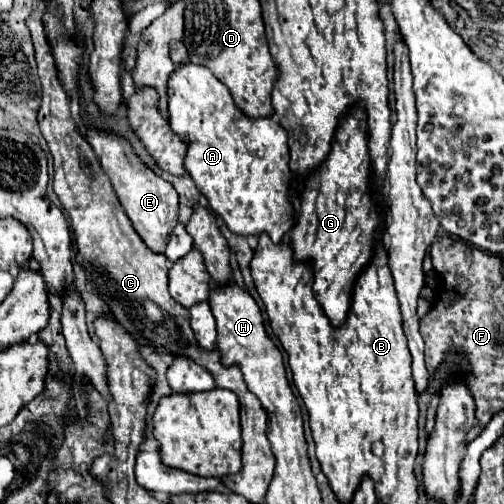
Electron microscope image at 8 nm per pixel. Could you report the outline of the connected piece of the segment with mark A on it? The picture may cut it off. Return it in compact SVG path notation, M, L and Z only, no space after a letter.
M186 62L178 64L168 78L168 110L170 110L170 128L188 148L184 168L190 172L198 190L208 198L214 214L222 216L226 226L240 236L268 232L274 244L294 226L294 208L288 202L290 188L290 148L288 134L274 116L270 118L248 118L236 104L230 90L214 78L204 66Z

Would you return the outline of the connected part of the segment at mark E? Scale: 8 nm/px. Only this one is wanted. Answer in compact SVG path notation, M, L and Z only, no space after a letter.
M88 130L88 142L96 154L100 154L100 164L108 174L118 200L122 202L134 230L140 234L142 242L154 250L156 254L164 254L166 242L178 224L178 194L174 186L160 176L156 176L150 168L146 168L140 158L132 152L132 146L114 134L104 134L96 130Z

